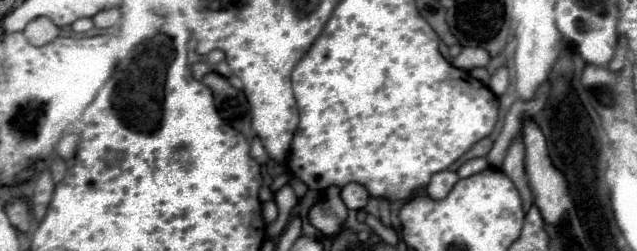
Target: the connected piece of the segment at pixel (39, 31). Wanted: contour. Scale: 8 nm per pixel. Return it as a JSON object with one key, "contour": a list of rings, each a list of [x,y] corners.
{"contour":[[[37,17],[25,27],[23,33],[31,45],[45,45],[59,35],[59,27],[55,27],[47,17]]]}

